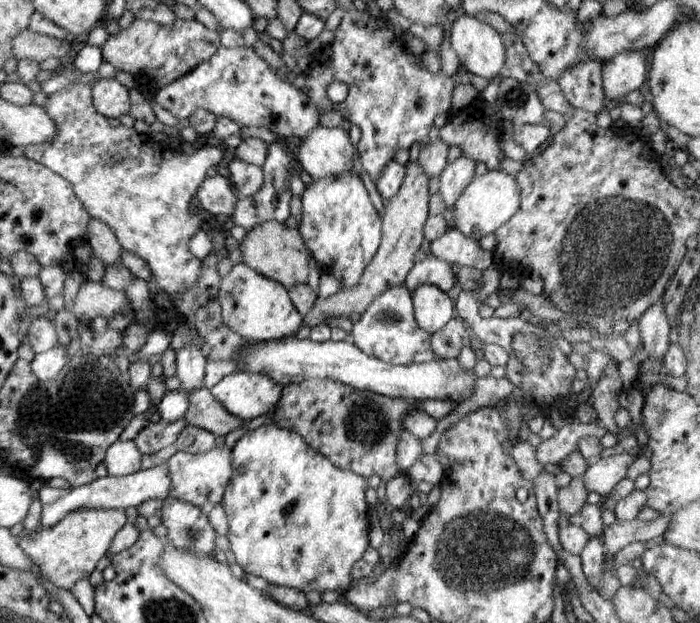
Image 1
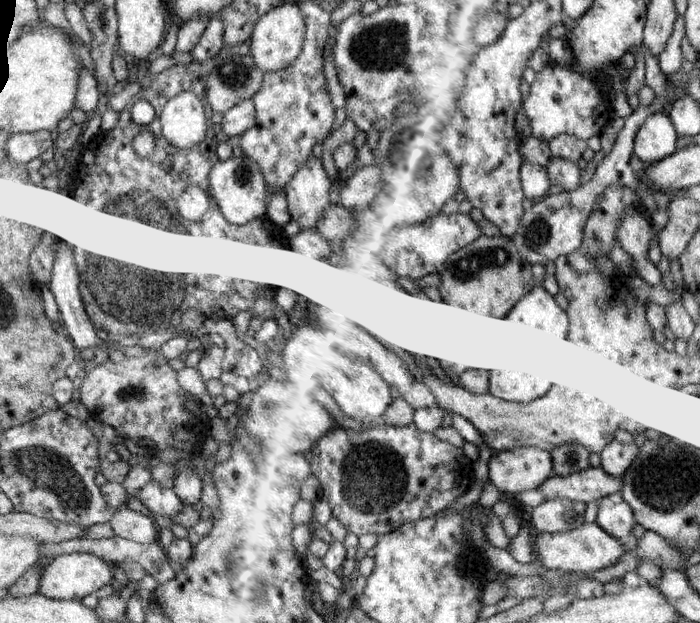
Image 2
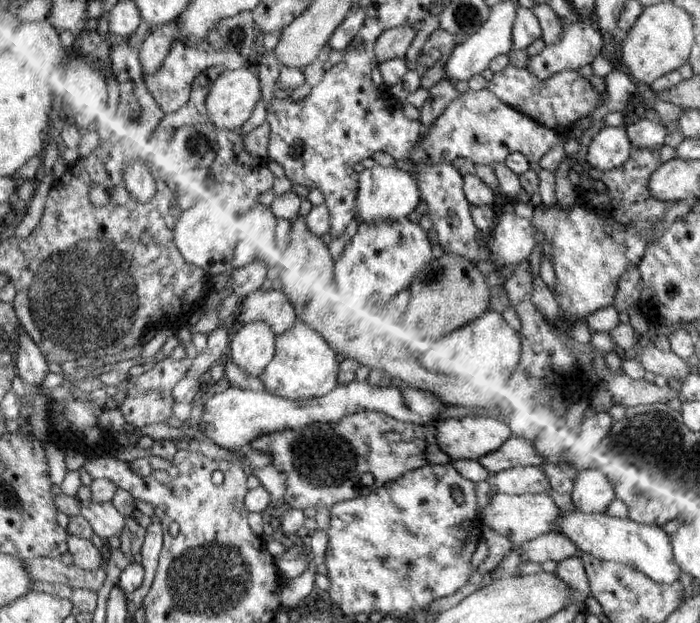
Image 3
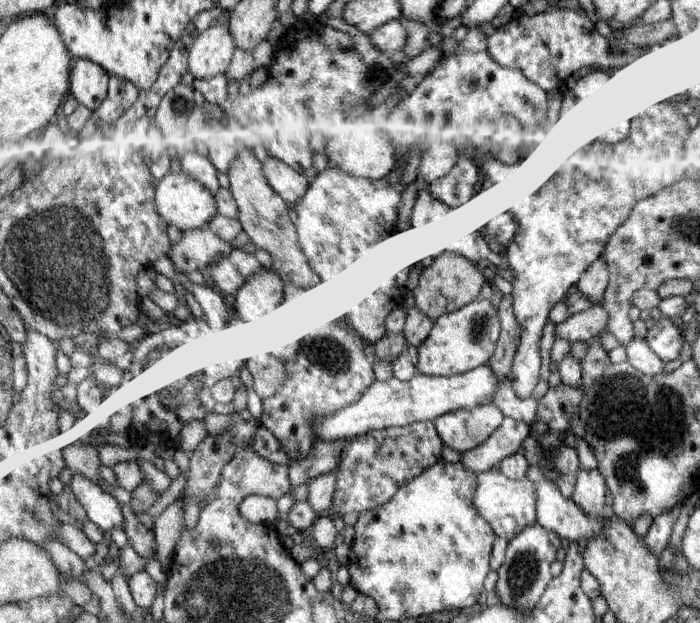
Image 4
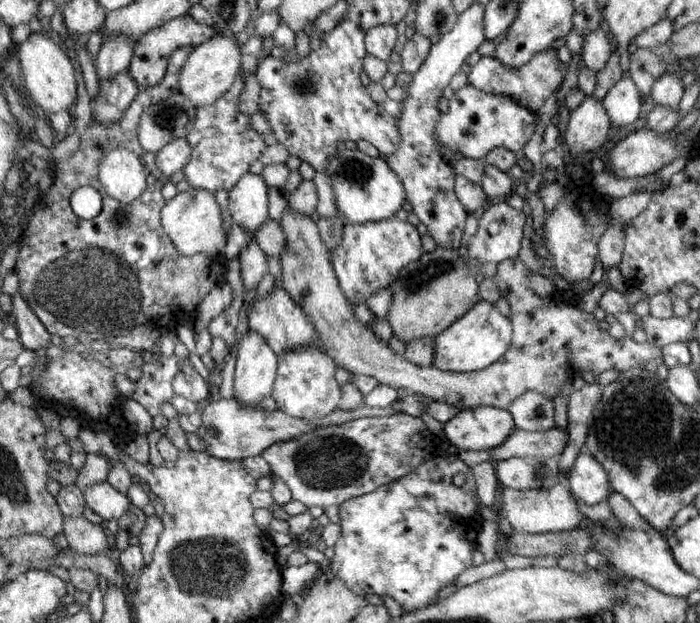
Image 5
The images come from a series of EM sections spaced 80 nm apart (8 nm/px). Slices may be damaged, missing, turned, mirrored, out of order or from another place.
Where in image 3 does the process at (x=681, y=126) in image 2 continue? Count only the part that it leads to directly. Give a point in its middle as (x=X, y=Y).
(x=643, y=134)

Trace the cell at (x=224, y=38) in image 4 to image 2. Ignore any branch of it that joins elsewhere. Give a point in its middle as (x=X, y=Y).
(x=277, y=39)

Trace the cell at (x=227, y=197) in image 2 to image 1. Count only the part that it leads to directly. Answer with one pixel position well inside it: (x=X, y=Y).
(x=488, y=201)

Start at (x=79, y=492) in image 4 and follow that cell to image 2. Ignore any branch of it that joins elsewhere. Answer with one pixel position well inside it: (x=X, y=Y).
(x=159, y=501)

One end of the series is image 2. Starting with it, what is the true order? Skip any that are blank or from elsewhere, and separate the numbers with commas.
2, 5, 3, 1, 4

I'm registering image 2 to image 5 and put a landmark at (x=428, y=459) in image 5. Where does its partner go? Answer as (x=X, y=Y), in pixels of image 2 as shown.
(x=464, y=493)

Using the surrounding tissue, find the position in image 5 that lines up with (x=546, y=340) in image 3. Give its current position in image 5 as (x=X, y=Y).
(x=534, y=317)

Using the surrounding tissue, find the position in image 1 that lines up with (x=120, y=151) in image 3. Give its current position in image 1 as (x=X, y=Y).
(x=590, y=121)

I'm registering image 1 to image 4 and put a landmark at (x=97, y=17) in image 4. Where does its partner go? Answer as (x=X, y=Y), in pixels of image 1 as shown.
(x=608, y=18)

